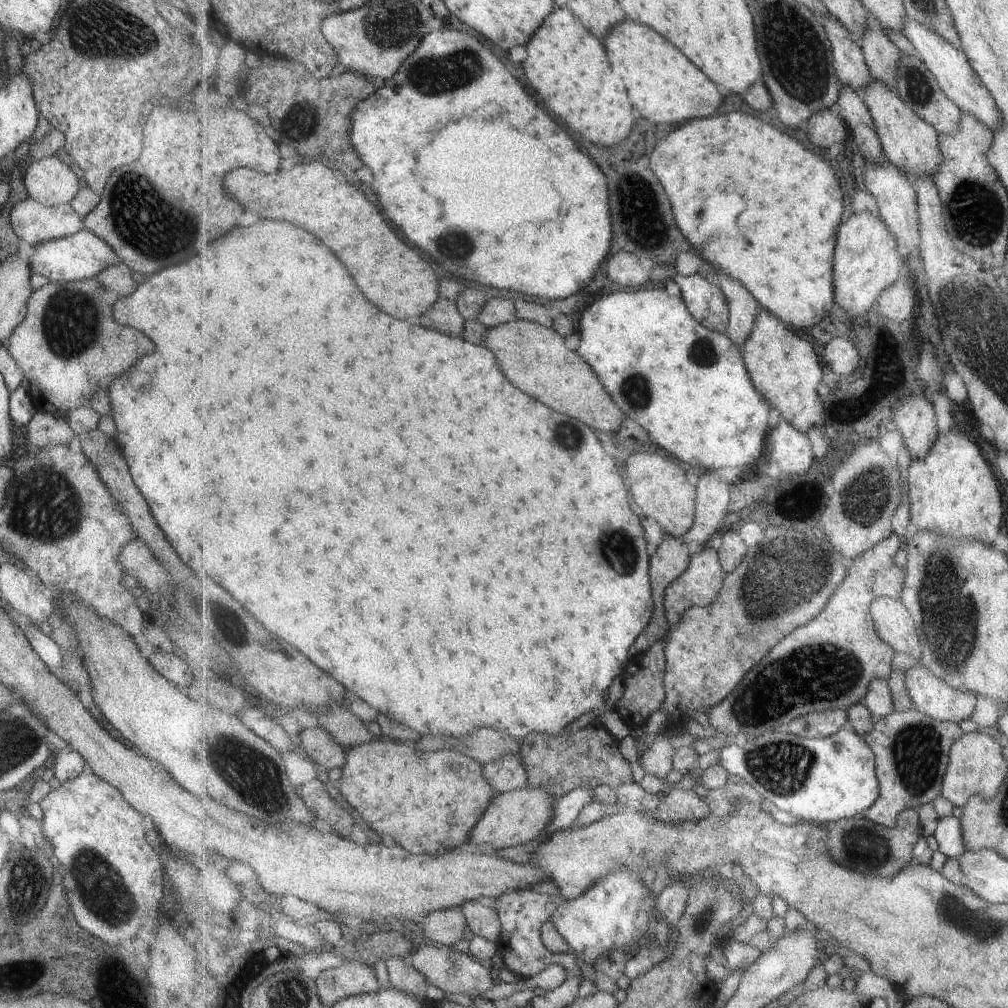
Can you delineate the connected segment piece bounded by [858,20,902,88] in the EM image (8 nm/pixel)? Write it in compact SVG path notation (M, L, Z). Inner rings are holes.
M876 21L867 22L859 37L872 77L888 86L897 87L897 64L902 52L889 40Z

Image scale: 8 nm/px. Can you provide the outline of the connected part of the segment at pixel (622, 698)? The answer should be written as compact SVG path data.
M664 642L657 643L643 656L631 660L621 677L624 682L624 693L619 696L614 706L629 729L643 730L649 716L662 708L667 696L664 686L666 669L667 659L664 653Z

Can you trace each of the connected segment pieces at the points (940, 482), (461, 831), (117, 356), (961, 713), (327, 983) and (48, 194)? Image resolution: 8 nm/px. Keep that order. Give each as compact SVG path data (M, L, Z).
M951 430L945 436L939 435L937 437L936 444L924 459L910 463L908 469L911 502L909 521L916 526L917 532L919 530L933 530L941 536L955 539L977 538L985 544L991 544L995 540L999 524L1001 524L1003 508L1001 508L1001 500L999 500L997 482L993 480L993 476L989 472L989 464L985 462L982 453L979 446L975 442L971 442L967 436Z
M385 738L355 745L346 755L346 763L339 778L339 790L361 818L381 836L391 836L401 842L411 854L439 854L463 846L469 840L481 818L497 796L495 788L485 778L484 765L455 750L421 752L413 747Z
M95 277L78 281L49 282L35 289L27 299L26 313L5 340L9 356L22 370L23 381L37 411L65 418L66 414L88 400L96 391L108 394L108 386L138 358L151 354L153 344L142 332L115 322L112 306L99 294L103 286Z
M922 664L906 672L906 683L916 708L935 720L959 724L976 712L975 693L953 688Z
M349 954L349 959L340 967L325 970L317 979L320 999L327 1007L347 997L378 993L383 989L370 964L353 954Z
M57 157L34 159L23 176L27 196L45 206L68 203L80 188L78 178Z

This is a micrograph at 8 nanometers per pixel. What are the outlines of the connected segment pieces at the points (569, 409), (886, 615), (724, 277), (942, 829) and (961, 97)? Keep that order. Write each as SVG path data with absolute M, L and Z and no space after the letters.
M521 319L488 328L483 338L485 347L495 354L503 374L519 390L525 390L529 396L545 402L545 406L561 414L569 414L571 418L593 426L597 432L615 432L621 426L621 408L601 386L593 368L583 360L581 354L567 348L557 330Z
M875 598L873 600L873 618L877 632L897 653L907 653L917 660L923 659L920 634L910 610L903 602L893 598Z
M719 272L716 283L723 290L730 309L730 318L726 334L743 348L747 338L753 332L757 323L757 316L761 310L761 304L751 296L751 292L745 286L735 280L729 274Z
M953 815L939 818L933 834L939 851L947 858L960 858L967 852L964 845L963 827L960 817Z
M909 16L906 17L905 28L902 32L913 44L917 56L936 76L945 94L962 111L975 115L981 122L985 122L989 126L989 130L995 130L999 126L999 112L997 112L997 108L995 108L995 104L989 96L989 90L983 88L984 83L980 74L976 73L966 53L957 50L949 41L945 40L945 37L932 29L928 29L926 25L920 24L920 22L911 19Z

